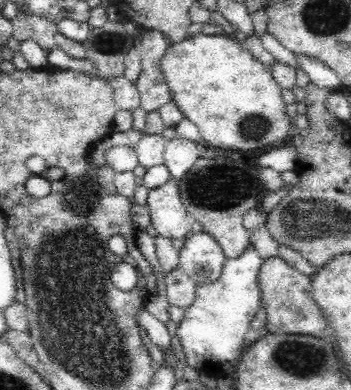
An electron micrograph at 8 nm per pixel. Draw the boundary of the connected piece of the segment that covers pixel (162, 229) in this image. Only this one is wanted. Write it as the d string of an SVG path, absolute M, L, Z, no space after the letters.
M171 177L165 184L149 190L146 206L150 210L150 221L158 234L173 238L187 238L191 234L191 225L195 221L187 212L178 192L177 180Z

